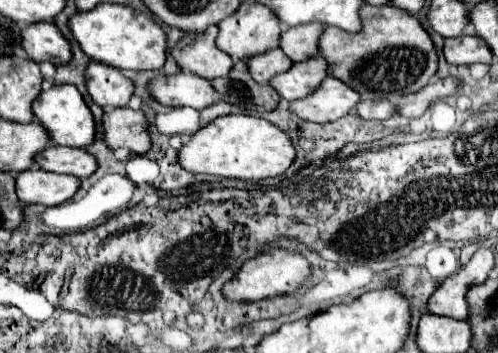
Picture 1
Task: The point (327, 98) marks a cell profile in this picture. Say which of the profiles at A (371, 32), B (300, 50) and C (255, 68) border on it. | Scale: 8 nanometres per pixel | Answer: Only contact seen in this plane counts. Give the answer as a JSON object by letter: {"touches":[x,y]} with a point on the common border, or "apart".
{"A":{"touches":[346,85]},"B":"apart","C":"apart"}

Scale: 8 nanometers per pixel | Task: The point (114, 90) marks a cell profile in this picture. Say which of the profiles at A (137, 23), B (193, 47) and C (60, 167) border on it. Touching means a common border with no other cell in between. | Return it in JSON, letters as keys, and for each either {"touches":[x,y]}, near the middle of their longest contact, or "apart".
{"A":{"touches":[107,64]},"B":"apart","C":"apart"}

